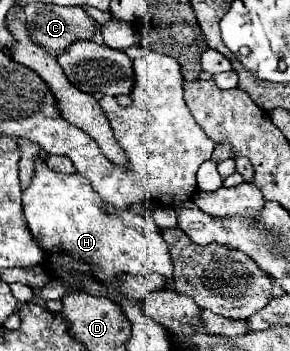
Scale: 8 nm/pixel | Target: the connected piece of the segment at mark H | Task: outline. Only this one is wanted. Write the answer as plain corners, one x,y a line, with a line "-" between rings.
39,158
35,160
35,178
31,186
23,192
23,208
25,208
25,218
29,224
29,230
37,244
45,252
45,266
61,266
67,268
69,272
77,274
87,274
93,278
111,278
111,276
121,276
123,272
129,274
163,274
167,278
167,284
173,284
171,272
171,260
169,260
169,248
165,240
159,234
157,224
153,218
133,214
129,210
113,210
113,214
103,214
103,202
99,196
93,192
89,180
85,180
79,174
57,174
51,172

